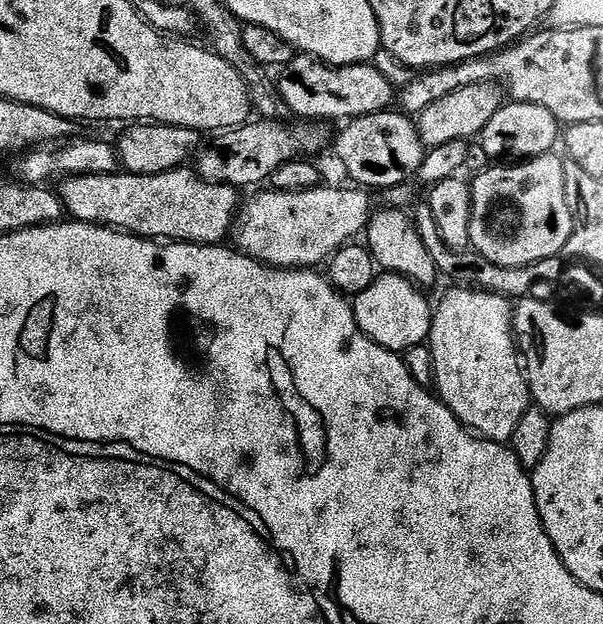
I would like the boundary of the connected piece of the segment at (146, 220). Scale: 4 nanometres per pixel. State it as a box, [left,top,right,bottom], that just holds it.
[57,170,240,245]

